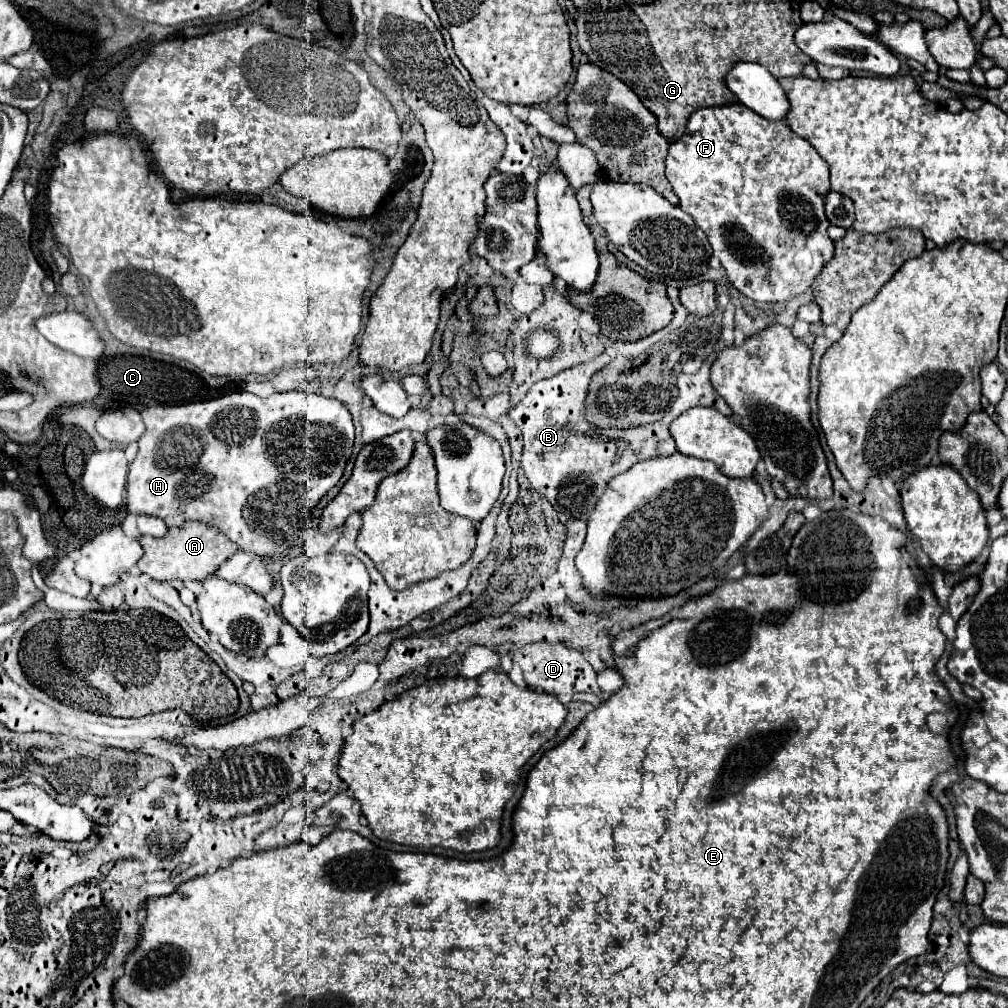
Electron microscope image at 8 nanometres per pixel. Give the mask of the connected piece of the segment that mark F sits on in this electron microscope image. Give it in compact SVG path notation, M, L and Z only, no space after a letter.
M738 103L698 109L698 113L692 113L692 117L690 117L690 121L686 125L686 133L682 133L682 137L678 141L674 141L670 145L670 149L668 149L668 155L666 155L666 179L670 181L674 193L680 199L680 209L684 209L698 223L698 227L706 233L708 243L714 249L714 257L726 269L728 279L734 283L734 287L740 293L744 293L752 301L784 301L784 299L790 299L794 295L800 295L800 293L808 291L812 281L814 281L814 277L820 273L822 265L828 263L830 257L832 257L834 245L832 245L832 239L826 233L830 223L828 223L828 219L824 215L824 195L830 191L828 165L818 155L818 151L808 141L804 141L802 137L792 133L790 127L784 121L764 119L758 113L746 109L744 105L738 105Z

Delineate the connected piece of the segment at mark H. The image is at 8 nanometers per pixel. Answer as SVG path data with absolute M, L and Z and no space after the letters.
M230 393L210 401L198 401L188 405L156 405L142 411L142 419L146 425L144 435L138 441L138 455L130 465L128 473L128 511L132 513L148 513L162 517L168 527L182 525L184 521L206 521L218 527L230 541L234 541L242 551L252 551L260 557L280 557L288 551L288 545L298 545L300 533L294 533L294 521L302 521L310 509L322 499L322 495L332 489L344 473L344 467L352 455L354 445L354 423L348 407L338 399L328 399L316 393L276 393L270 397L256 397L252 393Z

